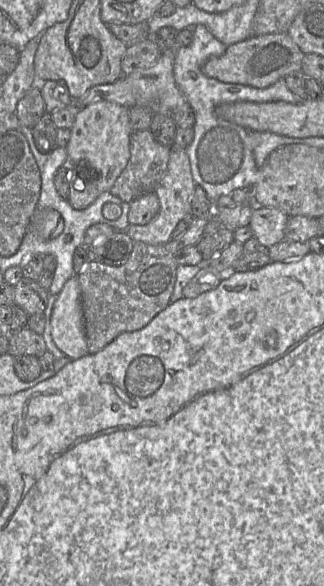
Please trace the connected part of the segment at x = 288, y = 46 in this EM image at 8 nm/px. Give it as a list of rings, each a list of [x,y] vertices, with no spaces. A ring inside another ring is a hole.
[[[287,33],[265,34],[229,45],[223,55],[207,59],[201,70],[207,77],[225,83],[267,88],[288,74],[302,70],[304,56]]]

